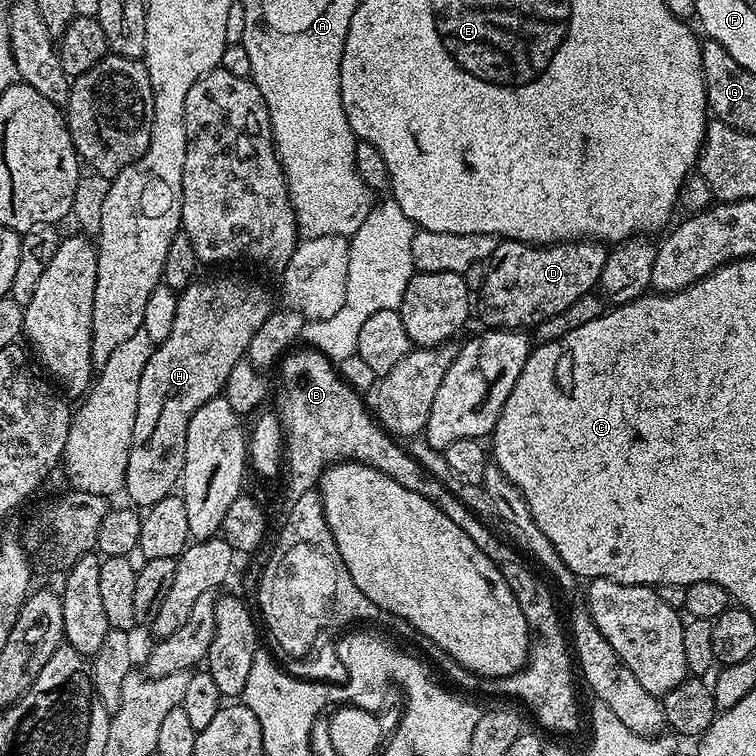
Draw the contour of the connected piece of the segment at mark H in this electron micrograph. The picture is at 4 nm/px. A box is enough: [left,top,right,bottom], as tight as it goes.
[123,278,274,510]

